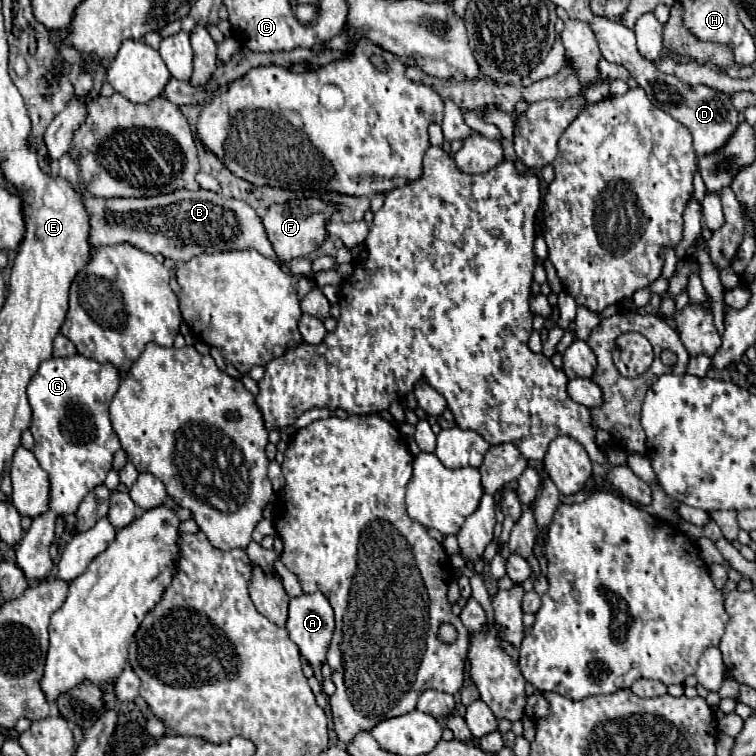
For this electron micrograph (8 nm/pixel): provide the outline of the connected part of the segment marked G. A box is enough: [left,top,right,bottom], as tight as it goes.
[15,355,121,579]

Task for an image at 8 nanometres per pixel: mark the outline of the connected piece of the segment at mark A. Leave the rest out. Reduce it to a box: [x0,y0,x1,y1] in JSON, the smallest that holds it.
[289,591,333,667]

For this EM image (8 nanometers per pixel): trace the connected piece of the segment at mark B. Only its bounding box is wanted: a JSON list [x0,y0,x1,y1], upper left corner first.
[83,189,275,261]

